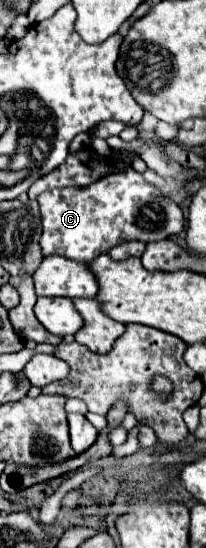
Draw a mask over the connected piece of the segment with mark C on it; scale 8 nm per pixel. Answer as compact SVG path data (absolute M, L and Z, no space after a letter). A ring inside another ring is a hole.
M126 168L118 174L110 174L100 178L98 182L86 186L86 188L54 188L48 192L42 192L38 196L40 212L42 212L42 254L60 254L70 260L78 262L92 262L100 254L110 252L120 242L140 240L144 244L170 238L172 234L180 234L184 230L184 212L182 208L172 202L168 196L162 196L158 188L148 184L142 174L138 174L134 168Z

